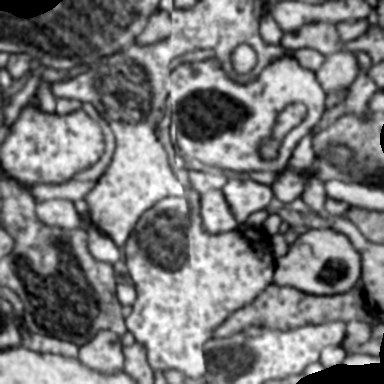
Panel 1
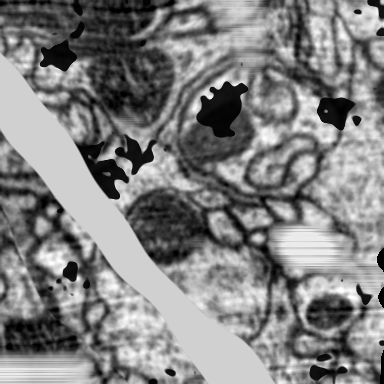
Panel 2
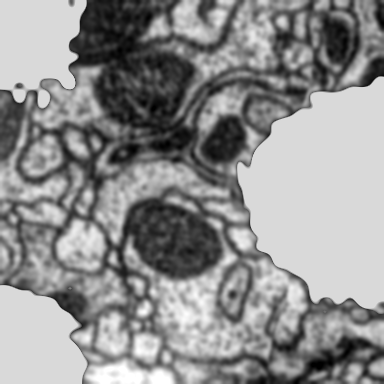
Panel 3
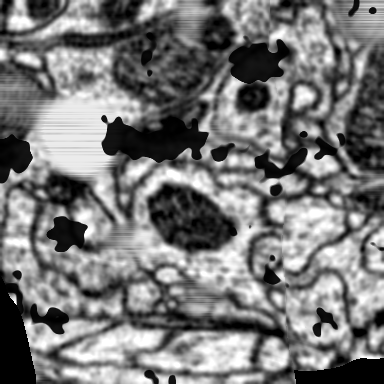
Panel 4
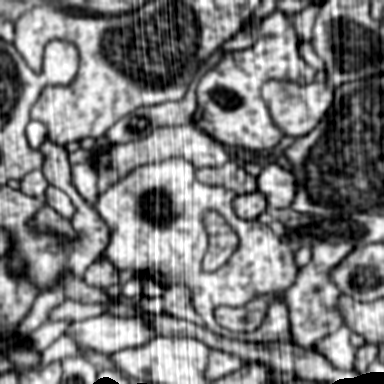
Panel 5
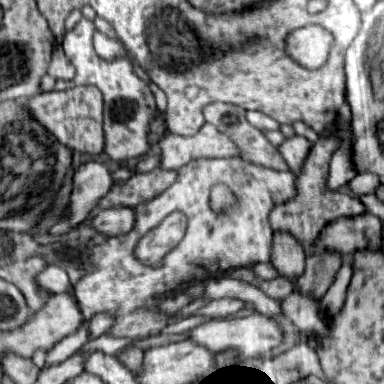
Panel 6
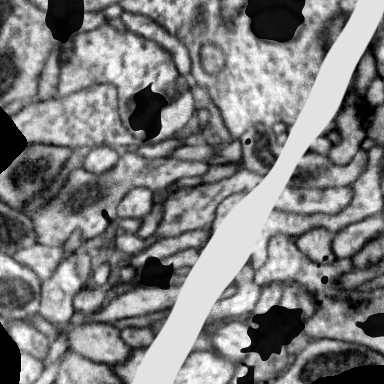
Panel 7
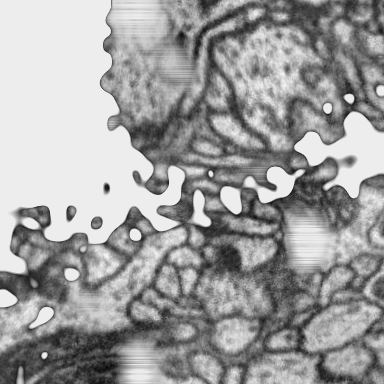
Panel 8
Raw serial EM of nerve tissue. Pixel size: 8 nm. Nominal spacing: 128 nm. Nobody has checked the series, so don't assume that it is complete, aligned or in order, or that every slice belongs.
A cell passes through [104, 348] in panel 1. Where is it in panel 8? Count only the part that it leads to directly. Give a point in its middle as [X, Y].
[118, 236]

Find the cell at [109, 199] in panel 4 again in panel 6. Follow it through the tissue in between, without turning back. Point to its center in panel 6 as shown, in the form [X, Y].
[294, 150]

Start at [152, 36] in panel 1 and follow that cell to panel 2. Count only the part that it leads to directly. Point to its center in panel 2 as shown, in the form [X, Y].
[189, 22]

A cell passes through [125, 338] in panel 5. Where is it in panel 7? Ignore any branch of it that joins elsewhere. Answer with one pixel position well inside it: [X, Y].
[232, 339]

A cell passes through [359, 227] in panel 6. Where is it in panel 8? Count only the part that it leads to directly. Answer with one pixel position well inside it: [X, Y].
[103, 263]

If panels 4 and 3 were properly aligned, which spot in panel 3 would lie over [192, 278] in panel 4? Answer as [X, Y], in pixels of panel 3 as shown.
[163, 297]

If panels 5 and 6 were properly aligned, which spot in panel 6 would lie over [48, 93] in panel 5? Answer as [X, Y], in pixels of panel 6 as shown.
[328, 75]

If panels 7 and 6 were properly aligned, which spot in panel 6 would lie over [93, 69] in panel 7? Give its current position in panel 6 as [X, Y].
[76, 73]

